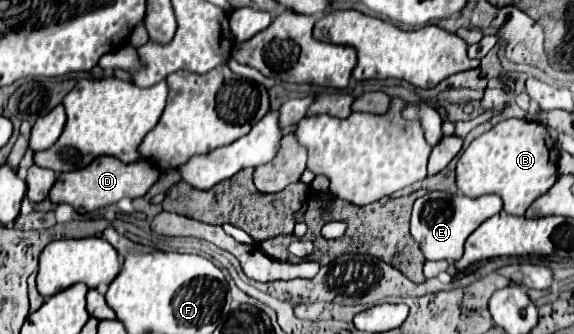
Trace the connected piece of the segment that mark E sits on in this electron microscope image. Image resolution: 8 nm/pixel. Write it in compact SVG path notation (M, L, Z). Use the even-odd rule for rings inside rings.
M427 192L425 196L417 198L413 204L411 214L411 236L419 242L427 260L447 260L457 262L463 256L465 240L473 230L479 228L487 218L501 212L503 200L497 194L487 194L479 198L469 198L461 194L447 194L447 192Z

